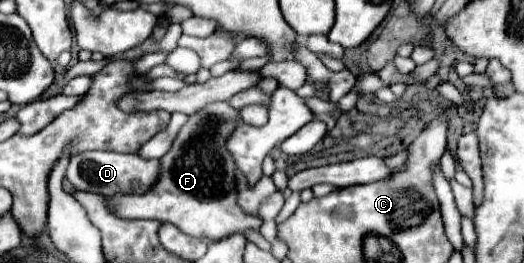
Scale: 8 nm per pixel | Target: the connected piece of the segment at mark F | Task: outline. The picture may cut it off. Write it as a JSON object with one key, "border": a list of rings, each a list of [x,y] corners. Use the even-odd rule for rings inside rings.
{"border":[[[214,102],[198,114],[192,114],[182,126],[170,152],[162,156],[162,174],[152,190],[140,196],[116,194],[114,198],[108,198],[110,208],[122,218],[170,222],[190,236],[208,240],[224,238],[226,234],[234,234],[234,230],[240,234],[248,228],[258,230],[262,220],[258,216],[250,218],[248,214],[242,214],[242,208],[238,208],[238,188],[234,186],[238,170],[224,146],[228,134],[238,122],[238,110],[234,110],[228,102]]]}

